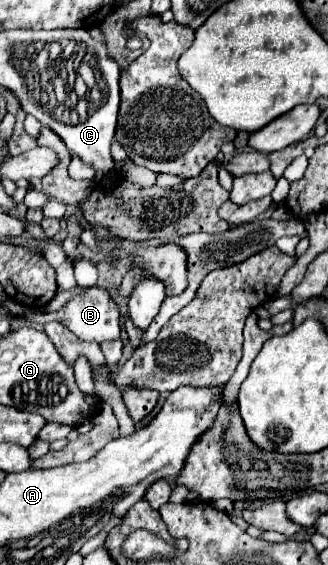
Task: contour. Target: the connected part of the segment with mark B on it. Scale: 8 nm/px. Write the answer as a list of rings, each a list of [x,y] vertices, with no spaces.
[[[91,286],[87,288],[83,294],[73,296],[67,304],[63,304],[57,312],[53,313],[38,313],[33,307],[30,307],[22,316],[30,322],[45,324],[50,321],[59,322],[63,326],[67,326],[77,338],[87,340],[87,342],[107,342],[107,340],[115,340],[119,338],[119,308],[113,302],[111,294],[101,288],[101,286]]]

